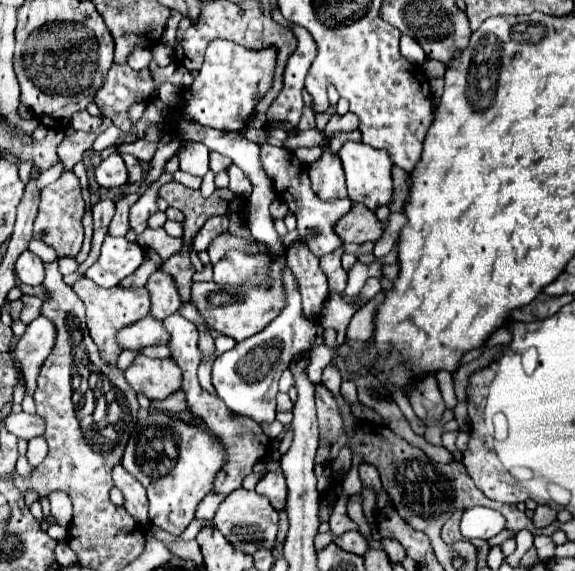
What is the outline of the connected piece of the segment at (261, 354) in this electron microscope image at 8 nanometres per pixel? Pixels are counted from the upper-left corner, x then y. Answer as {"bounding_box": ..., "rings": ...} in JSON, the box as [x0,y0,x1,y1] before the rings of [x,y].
{"bounding_box":[213,264,323,424],"rings":[[[285,264],[283,268],[283,286],[285,286],[285,308],[281,314],[259,334],[239,342],[233,350],[219,354],[213,362],[213,386],[217,396],[227,404],[227,408],[235,414],[247,416],[257,424],[273,422],[275,420],[275,396],[277,396],[277,382],[283,370],[291,364],[291,358],[303,350],[315,350],[321,346],[323,328],[319,322],[311,322],[305,318],[301,308],[301,294],[291,268]]]}

